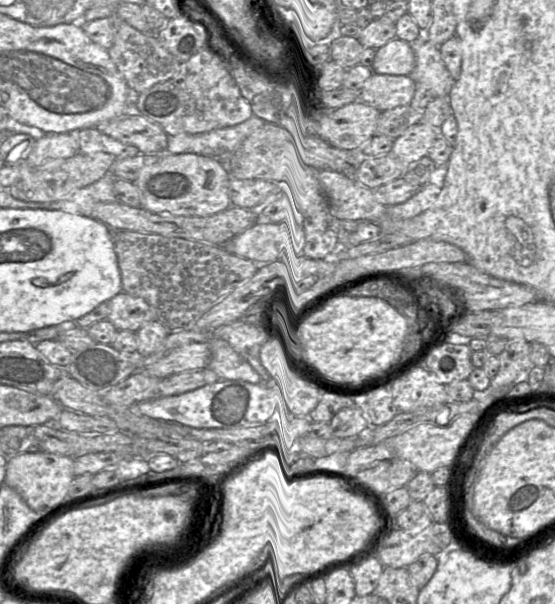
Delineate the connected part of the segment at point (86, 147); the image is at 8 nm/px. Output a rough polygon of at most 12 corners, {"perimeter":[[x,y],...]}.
{"perimeter":[[96,126],[77,131],[81,154],[105,152],[116,160],[140,154],[137,147]]}

